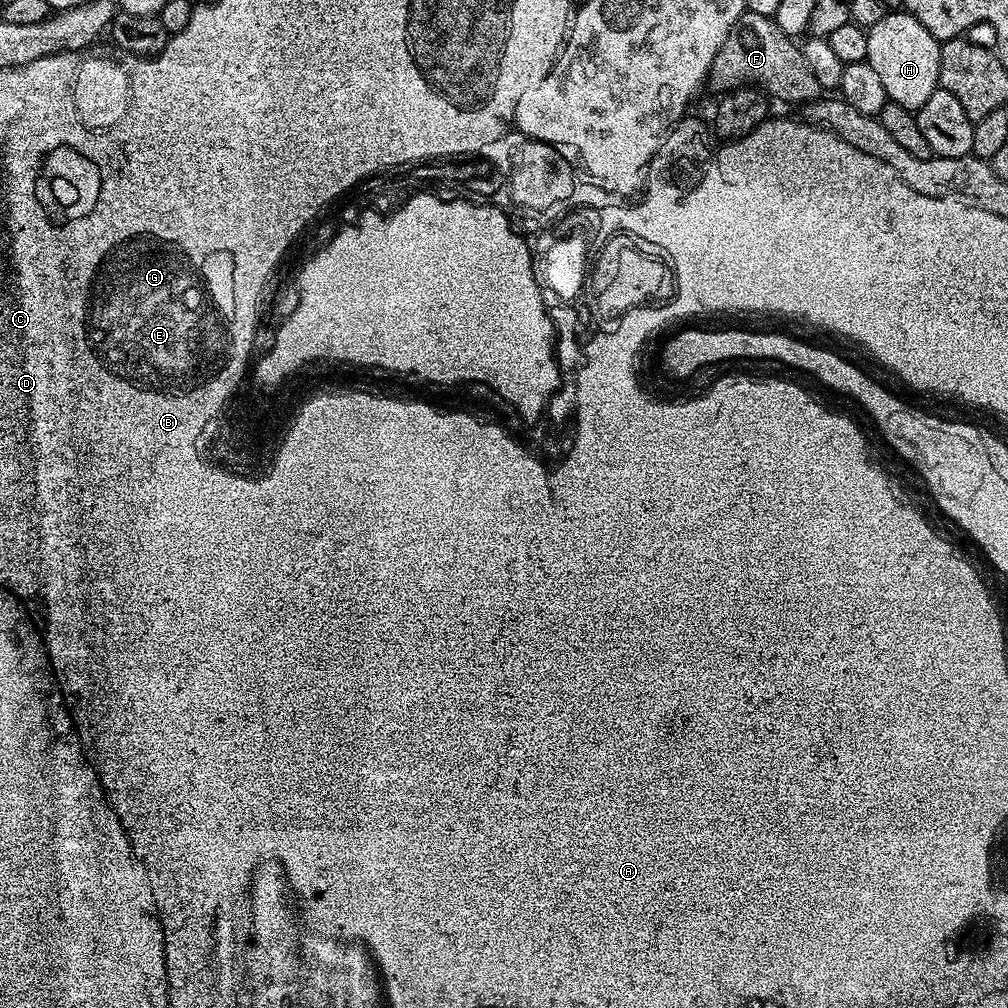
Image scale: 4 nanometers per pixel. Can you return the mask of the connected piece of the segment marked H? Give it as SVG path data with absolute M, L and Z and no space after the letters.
M907 10L889 11L876 25L867 29L867 33L867 61L882 81L882 86L886 89L889 101L913 110L920 108L922 102L926 102L926 98L930 98L930 94L934 94L934 90L940 87L941 41L935 40L930 34L930 30L926 30L926 26L922 26L922 22L918 22Z

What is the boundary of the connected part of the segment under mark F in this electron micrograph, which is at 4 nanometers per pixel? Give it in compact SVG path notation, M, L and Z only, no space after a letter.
M747 10L741 14L738 23L730 30L726 42L722 42L722 50L718 50L710 66L706 84L709 89L712 87L718 92L717 94L725 94L745 86L759 86L773 101L781 100L784 104L797 104L797 106L811 104L813 100L819 100L822 96L818 78L814 78L809 64L806 63L803 47L779 28L775 18Z

